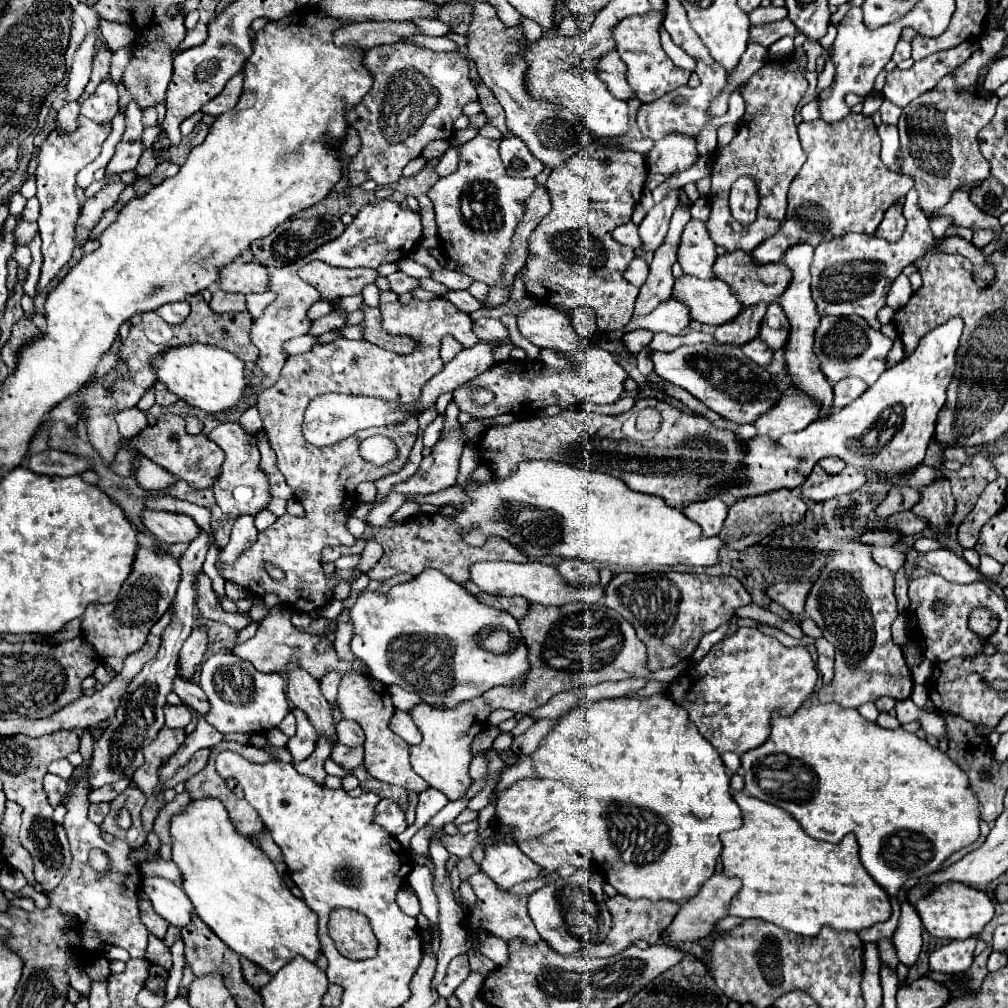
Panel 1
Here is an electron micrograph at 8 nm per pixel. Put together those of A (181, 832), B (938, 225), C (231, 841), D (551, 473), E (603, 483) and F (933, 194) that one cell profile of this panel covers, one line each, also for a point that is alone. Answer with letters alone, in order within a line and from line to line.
A C
B
D E
F

